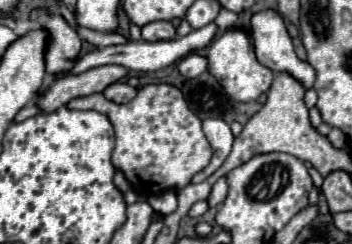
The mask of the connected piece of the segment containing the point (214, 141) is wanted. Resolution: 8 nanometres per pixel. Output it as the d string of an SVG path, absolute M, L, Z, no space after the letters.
M207 118L203 120L203 132L213 148L213 158L209 162L209 166L205 166L201 172L197 172L191 182L197 182L197 180L205 180L207 176L211 176L223 162L225 158L229 156L231 152L231 146L233 146L233 134L231 134L231 128L225 120L221 118Z

